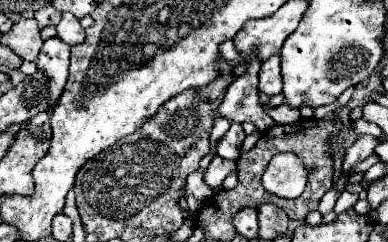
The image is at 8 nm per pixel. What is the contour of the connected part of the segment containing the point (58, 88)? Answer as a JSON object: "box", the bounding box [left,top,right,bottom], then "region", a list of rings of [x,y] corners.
{"box":[36,38,70,108],"region":[[[50,38],[44,42],[40,56],[36,60],[38,70],[48,74],[50,108],[56,104],[56,100],[64,90],[64,84],[68,78],[68,56],[70,56],[70,46],[58,38]]]}

